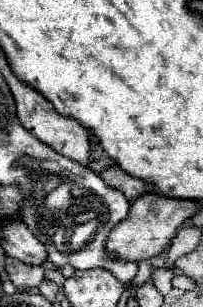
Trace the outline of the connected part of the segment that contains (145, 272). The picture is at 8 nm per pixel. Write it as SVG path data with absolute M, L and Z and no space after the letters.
M139 261L139 273L137 273L137 277L133 279L133 287L135 287L135 289L141 287L143 283L149 281L149 277L151 277L151 263L149 263L149 261Z

